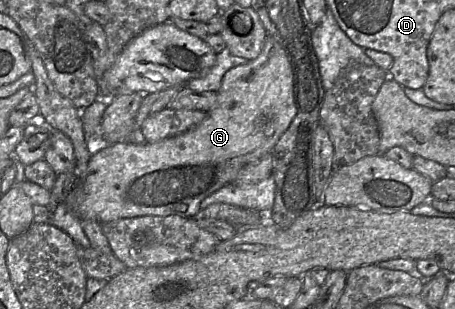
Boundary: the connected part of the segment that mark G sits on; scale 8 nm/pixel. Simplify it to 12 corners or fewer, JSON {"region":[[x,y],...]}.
{"region":[[268,35],[198,126],[91,155],[80,222],[195,218],[296,112]]}

